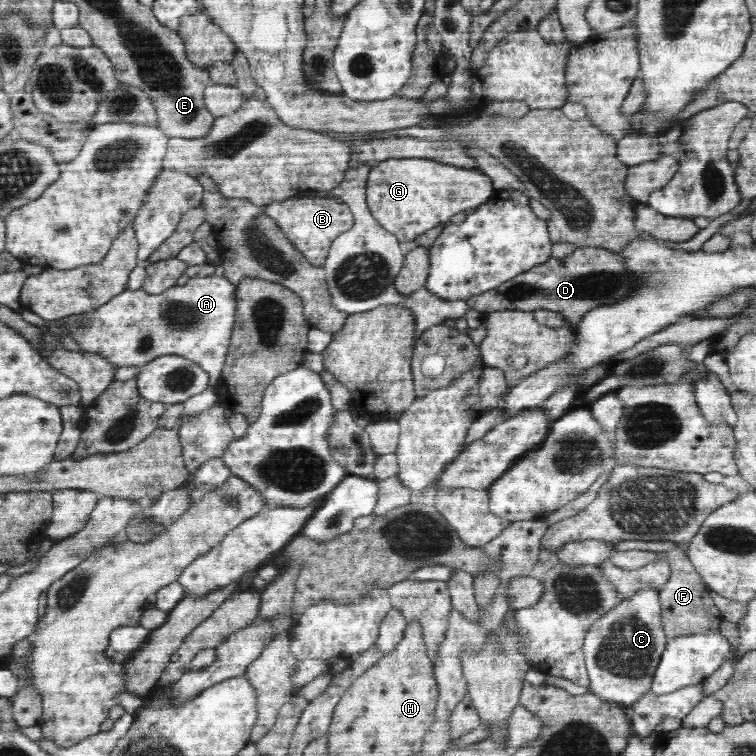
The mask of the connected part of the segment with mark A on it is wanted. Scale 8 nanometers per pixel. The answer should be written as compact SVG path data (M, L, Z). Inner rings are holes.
M214 274L183 281L183 286L172 286L162 294L126 289L106 304L88 311L87 325L78 323L67 330L83 351L98 353L117 367L142 366L169 354L186 357L208 373L208 386L216 389L235 325L237 287Z

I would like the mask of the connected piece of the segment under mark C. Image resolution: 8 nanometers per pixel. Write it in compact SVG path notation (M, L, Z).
M646 585L638 592L614 606L613 610L606 612L585 635L583 641L583 654L587 667L590 684L587 687L594 695L616 705L634 704L644 693L651 690L652 677L660 664L661 656L666 648L668 639L662 625L662 606L659 590L654 585Z

